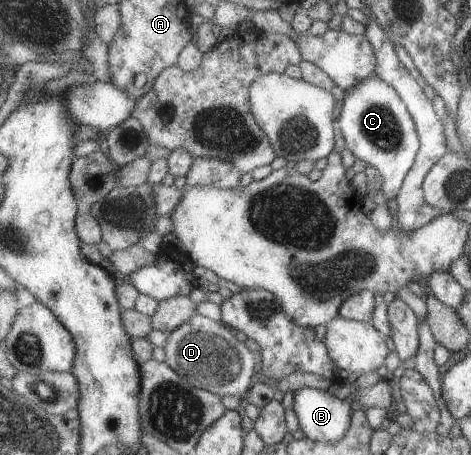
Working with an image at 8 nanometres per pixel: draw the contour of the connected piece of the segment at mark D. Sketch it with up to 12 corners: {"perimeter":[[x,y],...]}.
{"perimeter":[[196,314],[168,336],[193,387],[245,400],[252,345]]}

